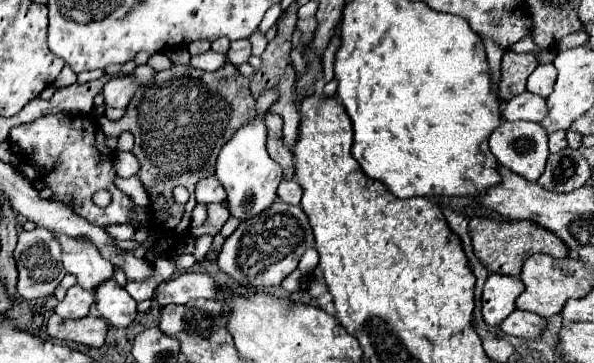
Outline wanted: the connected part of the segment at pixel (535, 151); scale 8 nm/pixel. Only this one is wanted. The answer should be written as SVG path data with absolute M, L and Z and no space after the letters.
M501 121L501 125L489 137L491 153L495 155L497 163L511 169L513 173L525 177L527 181L537 181L545 169L545 161L549 155L547 149L547 133L539 123L531 121Z

